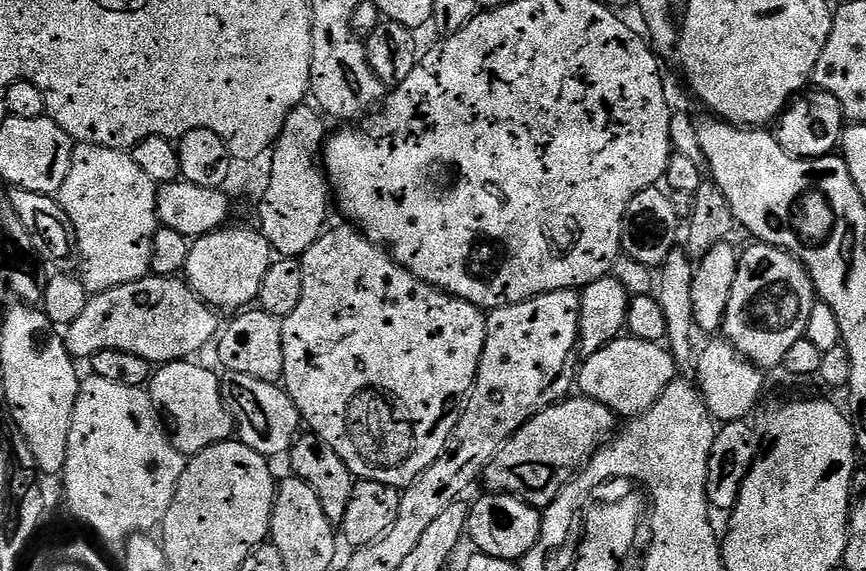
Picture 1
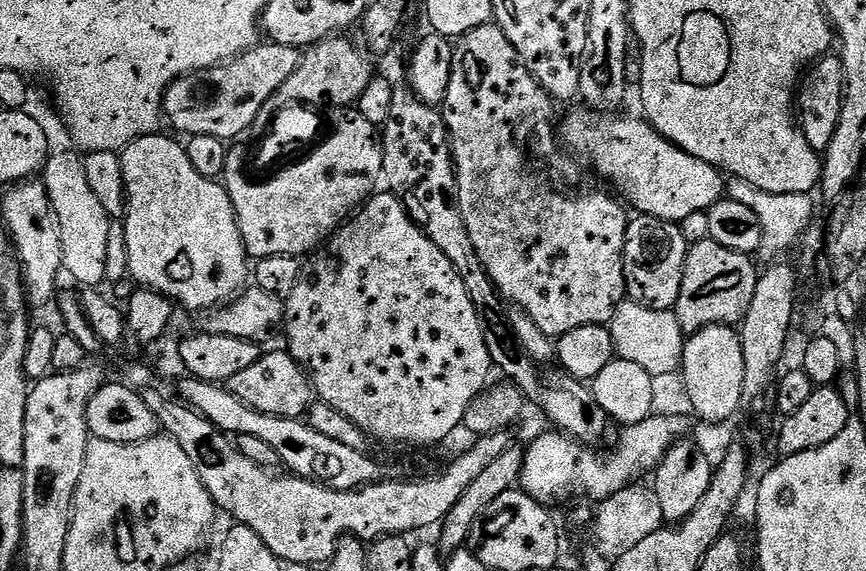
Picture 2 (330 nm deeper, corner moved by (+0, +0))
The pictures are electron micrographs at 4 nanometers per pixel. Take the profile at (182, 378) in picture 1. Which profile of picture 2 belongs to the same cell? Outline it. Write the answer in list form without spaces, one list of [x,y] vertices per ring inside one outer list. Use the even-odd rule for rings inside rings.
[[[286,350],[265,351],[260,360],[254,362],[254,366],[234,374],[234,378],[227,380],[226,387],[234,394],[234,398],[246,402],[246,406],[278,418],[299,420],[314,403],[314,389],[308,373]]]

